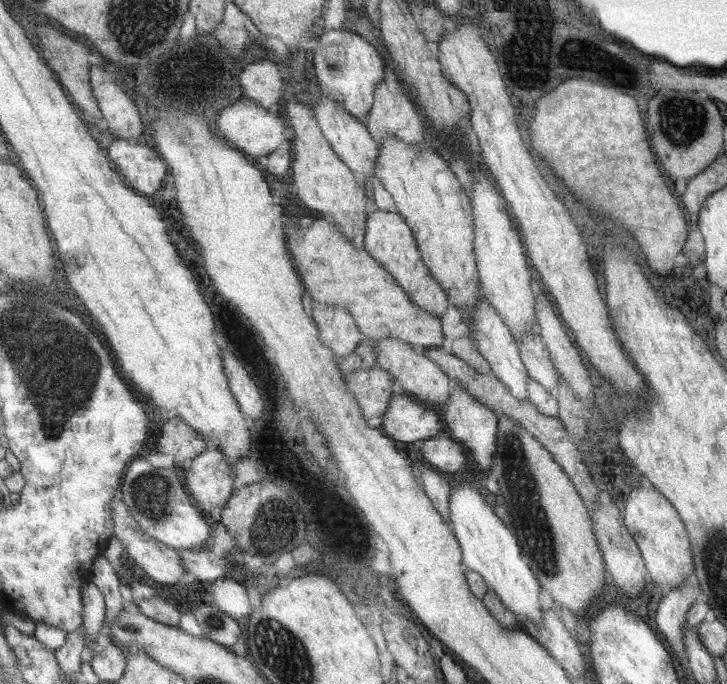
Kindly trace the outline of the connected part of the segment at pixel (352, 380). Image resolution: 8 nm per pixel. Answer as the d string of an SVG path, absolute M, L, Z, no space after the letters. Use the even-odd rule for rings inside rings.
M379 366L371 370L355 370L349 374L349 390L359 400L363 416L367 422L371 418L385 418L389 402L393 398L393 382L397 378Z

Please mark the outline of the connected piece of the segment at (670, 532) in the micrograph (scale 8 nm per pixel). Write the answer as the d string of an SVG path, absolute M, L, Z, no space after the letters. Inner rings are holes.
M649 484L635 486L629 492L629 498L623 508L623 522L641 552L641 558L649 572L651 584L659 586L661 590L665 586L667 588L683 586L685 578L695 568L693 566L695 560L691 560L691 554L689 554L691 542L687 542L689 534L687 534L687 528L681 520L679 512L675 512L675 506L655 486L649 486Z

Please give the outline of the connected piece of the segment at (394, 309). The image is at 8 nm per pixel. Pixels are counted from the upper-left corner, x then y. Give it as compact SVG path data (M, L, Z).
M315 218L311 228L299 230L287 242L291 254L297 258L295 264L299 264L299 274L307 284L307 294L311 294L311 298L315 296L317 304L347 308L367 340L403 340L419 350L443 346L441 318L415 306L403 286L399 286L399 282L395 282L395 278L365 248L355 250L337 224Z

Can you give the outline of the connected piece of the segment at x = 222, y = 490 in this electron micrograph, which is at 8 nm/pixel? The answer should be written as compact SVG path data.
M221 448L207 450L193 460L191 470L183 474L183 480L197 506L219 518L221 512L215 512L215 508L225 508L235 494L235 464L227 462Z

